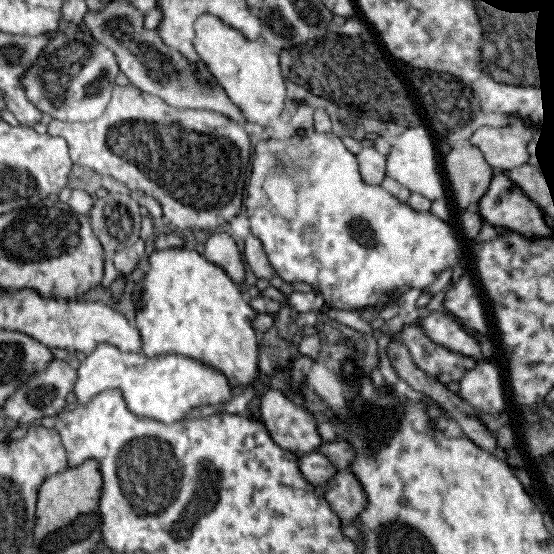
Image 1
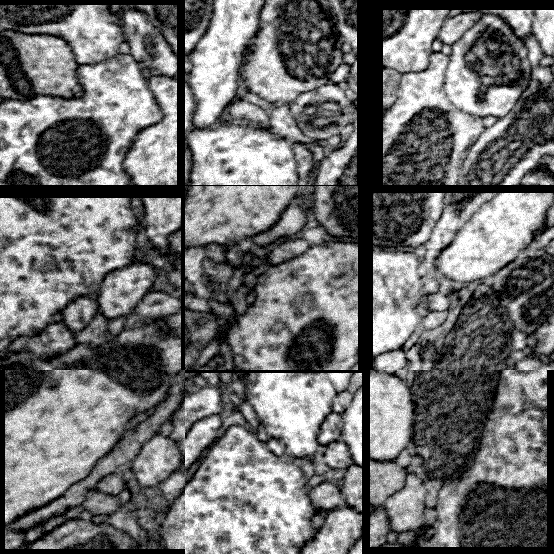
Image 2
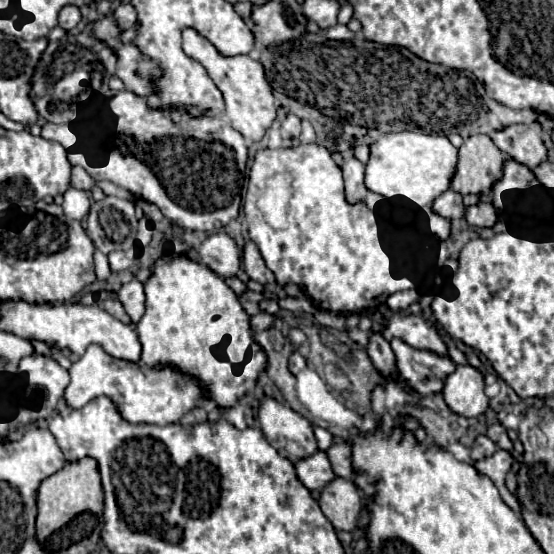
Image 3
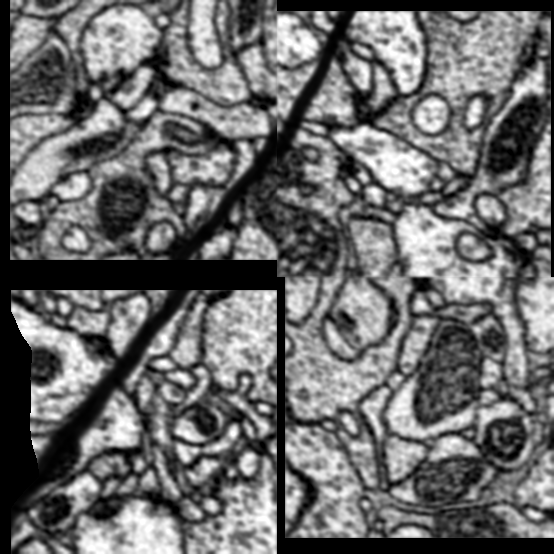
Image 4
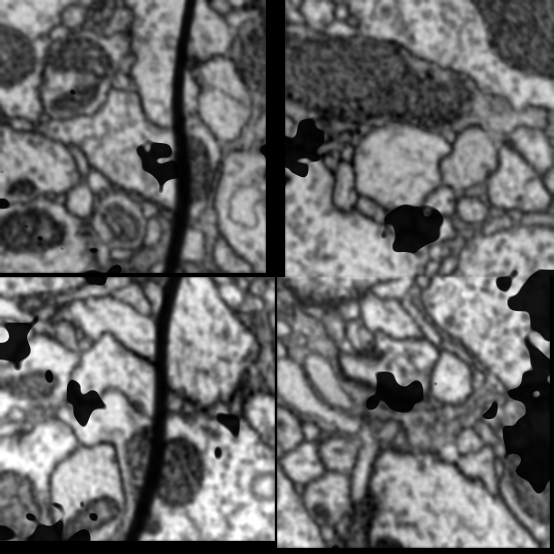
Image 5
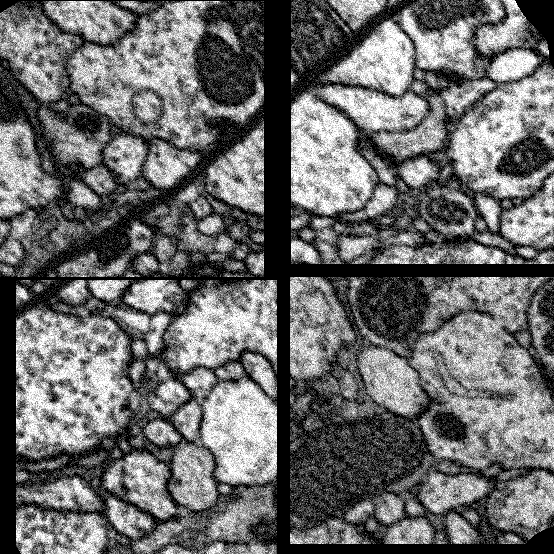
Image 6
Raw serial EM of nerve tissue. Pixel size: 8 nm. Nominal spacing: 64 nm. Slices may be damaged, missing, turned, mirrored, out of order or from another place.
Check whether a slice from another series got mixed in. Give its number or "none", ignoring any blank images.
4

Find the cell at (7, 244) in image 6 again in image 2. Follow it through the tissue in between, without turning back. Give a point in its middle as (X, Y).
(111, 484)

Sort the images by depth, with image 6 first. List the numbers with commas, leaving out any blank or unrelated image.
6, 5, 3, 1, 2

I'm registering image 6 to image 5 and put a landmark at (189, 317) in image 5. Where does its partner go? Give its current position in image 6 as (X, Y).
(310, 168)

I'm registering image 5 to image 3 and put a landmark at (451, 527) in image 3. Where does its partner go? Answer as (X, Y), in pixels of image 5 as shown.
(440, 520)

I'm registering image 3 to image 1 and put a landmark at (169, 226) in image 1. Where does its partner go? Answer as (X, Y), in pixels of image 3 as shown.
(166, 227)

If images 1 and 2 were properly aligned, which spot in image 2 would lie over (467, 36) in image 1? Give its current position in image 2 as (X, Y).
(513, 472)

